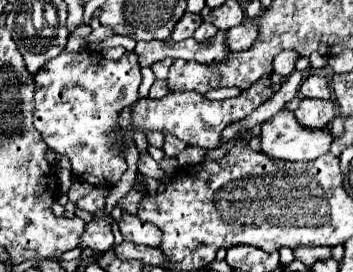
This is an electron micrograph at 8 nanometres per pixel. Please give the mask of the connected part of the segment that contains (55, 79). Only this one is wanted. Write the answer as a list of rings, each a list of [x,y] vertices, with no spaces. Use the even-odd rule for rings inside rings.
[[[82,49],[80,53],[60,53],[56,61],[48,61],[40,73],[34,75],[34,127],[40,131],[44,143],[72,163],[74,175],[80,173],[84,181],[94,187],[114,185],[126,171],[124,155],[114,145],[116,119],[122,107],[138,99],[142,75],[136,53],[128,53],[118,61],[110,61],[100,53]]]

